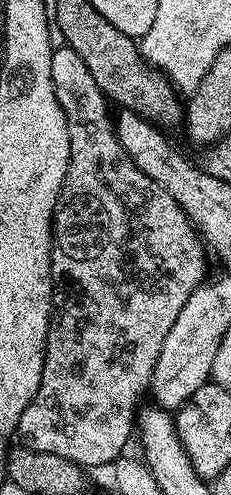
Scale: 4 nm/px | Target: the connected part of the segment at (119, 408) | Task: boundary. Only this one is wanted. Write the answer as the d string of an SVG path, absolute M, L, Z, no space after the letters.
M63 44L54 51L53 65L55 68L56 89L60 101L75 105L73 110L73 135L71 139L71 167L67 170L67 180L63 184L62 202L58 207L53 223L53 234L57 239L57 254L63 257L63 270L67 273L67 295L63 298L63 311L58 311L57 321L53 326L53 337L47 343L47 359L43 369L43 380L37 396L25 408L19 421L18 433L23 434L22 440L30 449L37 452L47 452L63 456L67 460L75 461L77 465L90 468L90 466L107 466L120 457L119 454L127 446L127 441L133 438L137 430L137 415L144 401L143 393L150 391L155 377L155 365L161 356L161 348L165 344L165 336L173 328L181 308L189 300L193 291L203 285L207 274L207 254L204 239L196 229L187 213L179 206L179 201L169 192L147 176L132 160L129 152L125 150L119 139L113 121L113 114L107 111L109 99L103 90L93 80L93 72L85 64L85 60L77 54L73 47Z

